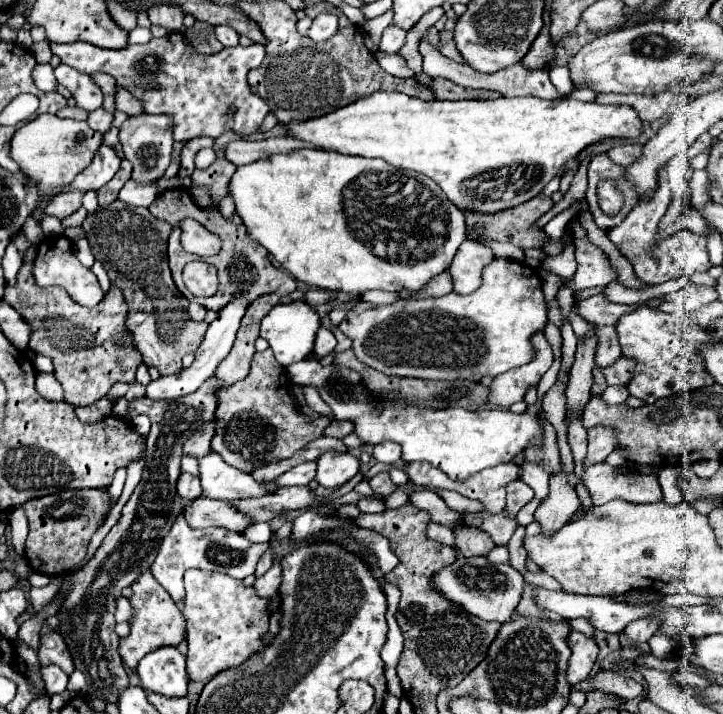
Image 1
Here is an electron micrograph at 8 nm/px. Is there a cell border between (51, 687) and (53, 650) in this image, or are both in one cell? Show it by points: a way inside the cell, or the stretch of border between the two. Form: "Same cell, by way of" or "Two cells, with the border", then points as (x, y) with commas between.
Two cells, with the border (41, 667), (45, 667), (48, 665), (57, 665), (58, 667), (60, 667), (62, 671), (64, 671), (65, 674), (68, 674), (69, 676)

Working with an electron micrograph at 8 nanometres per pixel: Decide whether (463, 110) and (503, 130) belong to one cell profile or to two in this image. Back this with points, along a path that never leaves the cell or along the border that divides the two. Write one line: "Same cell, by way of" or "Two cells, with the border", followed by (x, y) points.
Same cell, by way of (479, 131)

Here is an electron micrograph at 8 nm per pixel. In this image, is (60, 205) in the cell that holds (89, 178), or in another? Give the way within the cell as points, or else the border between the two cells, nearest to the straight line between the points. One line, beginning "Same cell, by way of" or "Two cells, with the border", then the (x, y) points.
Two cells, with the border (55, 193), (64, 194), (70, 191), (85, 192)

